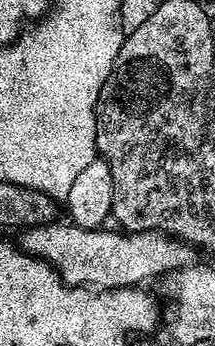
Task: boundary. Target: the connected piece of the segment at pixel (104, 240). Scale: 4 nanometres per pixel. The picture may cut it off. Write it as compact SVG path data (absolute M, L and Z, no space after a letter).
M71 223L60 224L34 225L23 230L22 248L34 257L44 258L60 274L65 285L87 287L93 291L140 287L151 277L163 278L198 261L193 246L167 233L111 233L108 227L80 229Z

